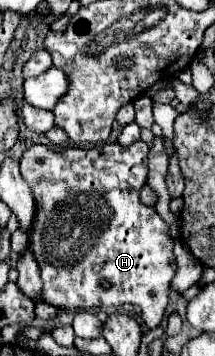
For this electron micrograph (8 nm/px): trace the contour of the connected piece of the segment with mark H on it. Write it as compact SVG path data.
M136 142L134 146L128 146L126 150L120 150L118 144L102 144L94 148L50 148L50 146L30 146L22 160L20 160L20 172L22 178L30 184L32 194L38 204L38 220L34 226L32 234L32 250L36 254L40 272L42 272L42 300L52 304L52 306L62 306L62 308L92 308L92 306L122 306L122 304L138 304L142 308L142 320L148 330L154 330L164 316L164 308L168 306L168 294L170 294L170 282L176 274L176 258L172 252L172 236L168 226L162 222L162 218L156 214L154 208L144 206L138 198L140 188L146 182L146 154L148 154L148 144L146 142Z

